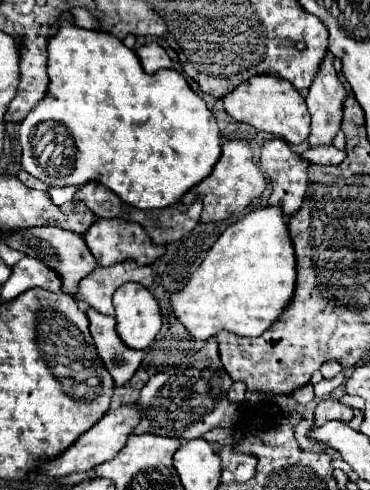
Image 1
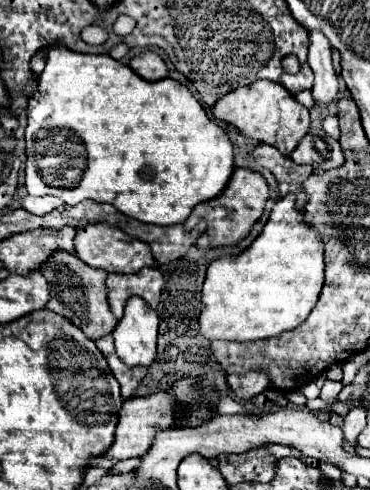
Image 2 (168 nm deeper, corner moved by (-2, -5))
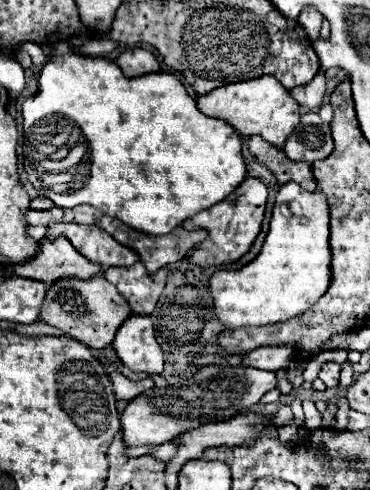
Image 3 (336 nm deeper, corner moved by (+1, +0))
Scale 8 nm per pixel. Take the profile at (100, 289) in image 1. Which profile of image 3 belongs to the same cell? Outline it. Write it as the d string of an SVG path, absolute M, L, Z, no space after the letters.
M140 261L128 269L122 267L108 267L106 269L106 279L120 291L120 295L128 301L134 313L140 315L150 315L156 307L156 301L166 285L166 275L168 269L162 267L154 275L146 271Z

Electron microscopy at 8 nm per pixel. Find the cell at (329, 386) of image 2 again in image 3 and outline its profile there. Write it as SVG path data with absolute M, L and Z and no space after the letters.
M324 363L318 377L324 381L326 387L338 387L338 375L340 375L338 363Z

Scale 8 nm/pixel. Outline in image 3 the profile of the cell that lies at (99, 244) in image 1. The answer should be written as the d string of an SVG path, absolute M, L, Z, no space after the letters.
M56 223L48 227L46 233L50 239L64 235L68 241L76 247L80 255L84 255L88 261L100 263L106 267L132 267L136 261L140 261L138 253L134 249L124 247L118 243L112 235L102 231L98 225L80 225L80 223Z

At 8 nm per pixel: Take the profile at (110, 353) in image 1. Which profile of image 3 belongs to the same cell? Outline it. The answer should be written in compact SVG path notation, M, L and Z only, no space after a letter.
M104 357L102 363L104 363L104 367L106 367L108 375L110 375L110 381L112 381L112 385L114 385L116 397L122 399L122 401L130 401L130 399L134 399L136 395L140 395L140 393L144 393L144 391L148 391L148 389L154 387L154 381L152 381L150 377L140 379L140 381L128 379L126 375L122 375L122 373L116 369L116 365L114 365L108 357Z

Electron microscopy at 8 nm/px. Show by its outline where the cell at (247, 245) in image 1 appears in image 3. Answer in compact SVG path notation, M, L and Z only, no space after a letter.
M286 183L276 195L270 231L262 251L240 269L220 269L210 281L214 313L222 327L262 327L288 321L308 311L330 283L330 217L326 197L318 191L308 193L300 185Z

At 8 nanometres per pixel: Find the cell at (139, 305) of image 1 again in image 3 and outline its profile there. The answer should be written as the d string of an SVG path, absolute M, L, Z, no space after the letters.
M130 315L118 329L112 347L130 371L150 375L162 373L164 357L156 343L150 315Z

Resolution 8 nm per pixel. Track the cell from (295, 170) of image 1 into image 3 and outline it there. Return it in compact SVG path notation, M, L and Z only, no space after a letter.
M258 135L248 139L248 151L274 173L278 183L284 185L288 181L296 181L304 191L316 191L316 179L312 177L310 163L288 159L280 147L270 145Z

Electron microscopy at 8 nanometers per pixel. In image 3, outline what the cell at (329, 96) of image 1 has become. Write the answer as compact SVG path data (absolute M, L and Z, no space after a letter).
M304 9L304 13L300 13L298 21L304 27L306 35L310 37L310 41L316 41L320 37L320 27L322 27L322 15L316 9Z

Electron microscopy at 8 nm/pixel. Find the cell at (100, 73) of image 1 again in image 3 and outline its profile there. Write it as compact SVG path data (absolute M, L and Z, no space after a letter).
M64 41L52 47L52 55L40 73L36 95L28 97L22 105L22 117L26 145L52 143L56 135L74 135L76 147L62 161L52 161L38 151L26 151L24 169L40 195L64 209L82 203L106 209L122 223L150 235L170 233L170 229L178 227L184 219L226 199L246 177L242 145L236 131L226 121L206 117L172 73L158 71L128 79L114 61L82 55L76 47Z

